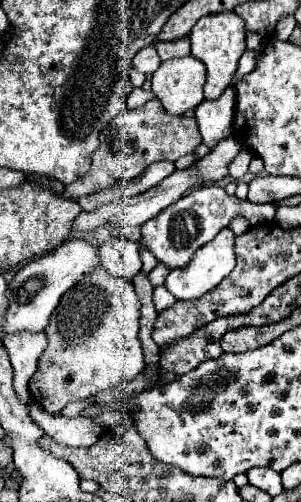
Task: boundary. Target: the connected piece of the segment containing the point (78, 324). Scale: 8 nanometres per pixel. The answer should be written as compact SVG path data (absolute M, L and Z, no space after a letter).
M99 267L77 287L61 299L61 307L67 309L67 325L61 325L53 317L51 325L45 327L49 345L29 381L31 397L51 415L61 413L61 409L75 399L91 397L99 391L115 389L119 383L133 381L137 373L145 369L139 341L141 303L133 283L121 281Z

